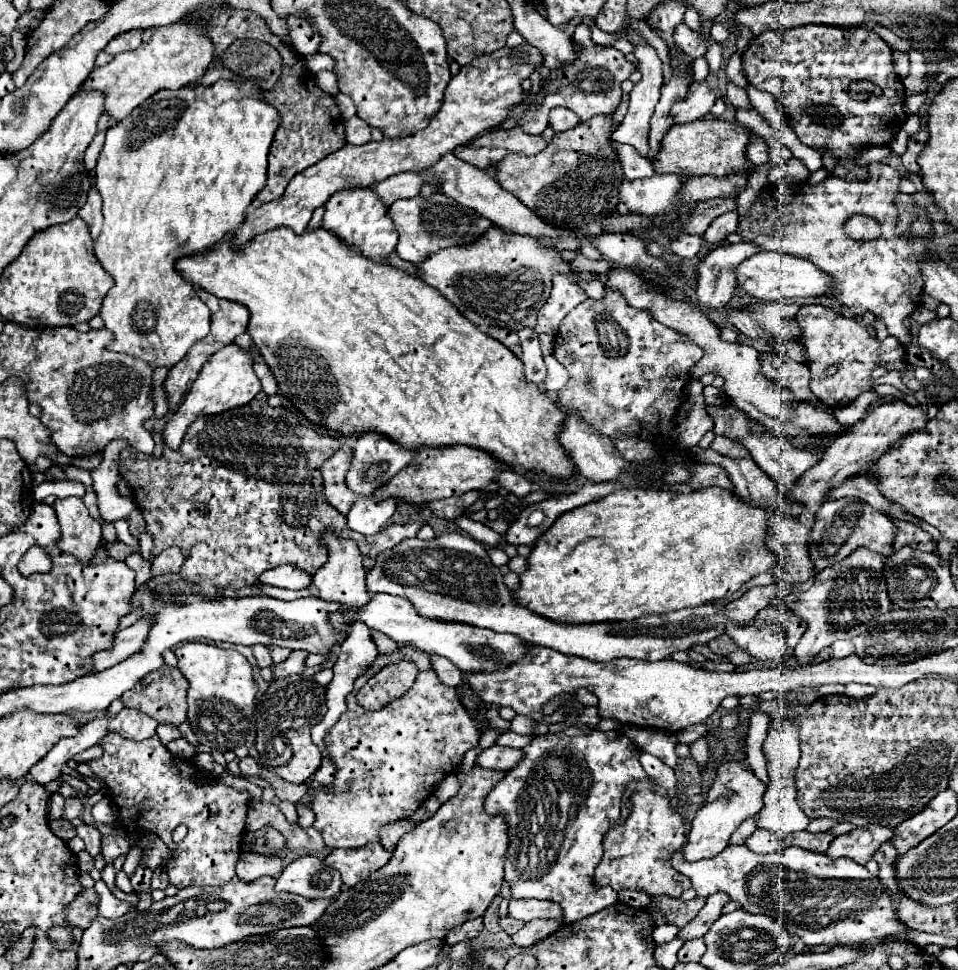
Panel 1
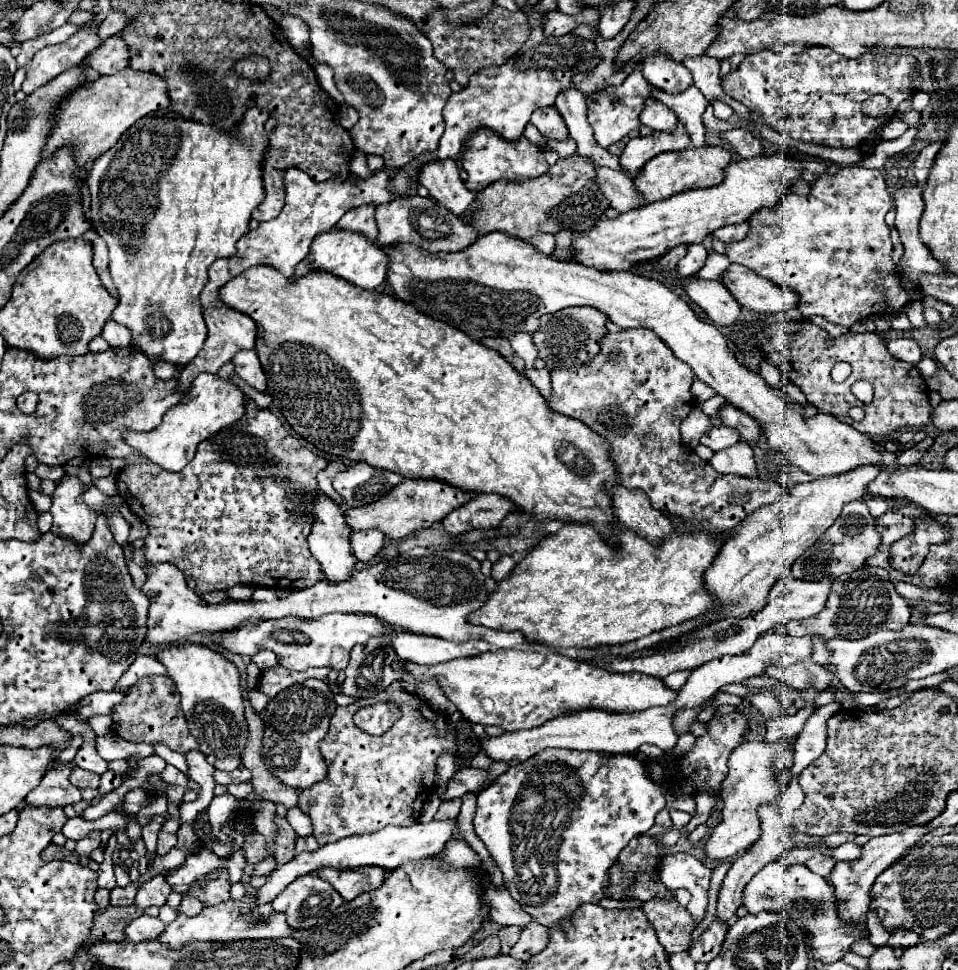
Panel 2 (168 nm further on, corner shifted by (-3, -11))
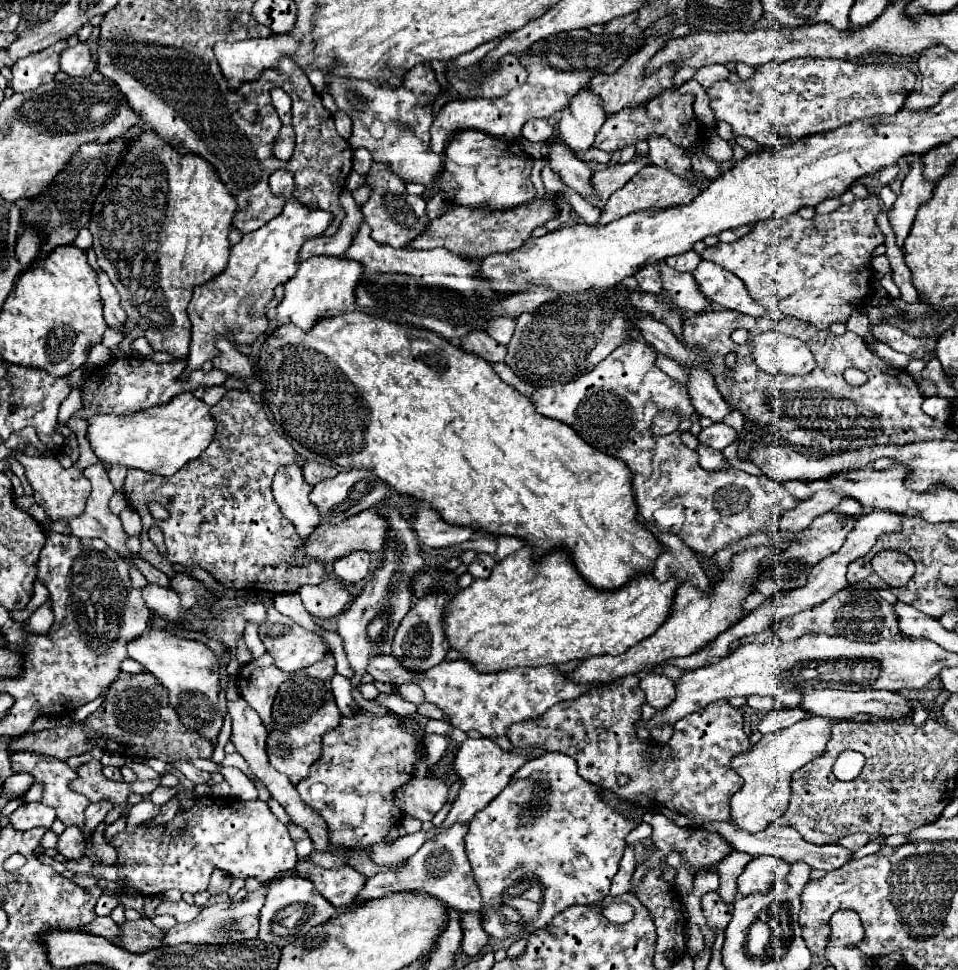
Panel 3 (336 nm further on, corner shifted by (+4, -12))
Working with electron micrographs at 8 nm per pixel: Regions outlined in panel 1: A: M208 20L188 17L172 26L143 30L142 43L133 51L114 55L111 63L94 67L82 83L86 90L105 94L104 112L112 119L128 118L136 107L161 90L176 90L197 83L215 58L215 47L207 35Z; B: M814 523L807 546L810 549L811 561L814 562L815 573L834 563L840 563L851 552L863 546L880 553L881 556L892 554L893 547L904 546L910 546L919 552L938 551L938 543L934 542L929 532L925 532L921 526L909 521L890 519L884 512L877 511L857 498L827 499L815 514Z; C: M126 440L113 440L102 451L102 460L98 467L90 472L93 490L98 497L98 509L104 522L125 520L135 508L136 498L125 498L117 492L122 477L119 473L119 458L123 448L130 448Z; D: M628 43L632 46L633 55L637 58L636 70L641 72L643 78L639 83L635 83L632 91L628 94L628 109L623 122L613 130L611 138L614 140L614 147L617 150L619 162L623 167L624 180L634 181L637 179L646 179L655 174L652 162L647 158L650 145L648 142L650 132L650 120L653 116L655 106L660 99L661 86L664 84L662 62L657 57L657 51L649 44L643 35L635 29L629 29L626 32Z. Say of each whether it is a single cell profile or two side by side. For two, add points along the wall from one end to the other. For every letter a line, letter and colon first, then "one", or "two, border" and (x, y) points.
A: one
B: two, border (894, 520), (896, 533), (891, 543), (893, 546)
C: one
D: two, border (615, 143), (618, 141), (629, 144), (645, 158)

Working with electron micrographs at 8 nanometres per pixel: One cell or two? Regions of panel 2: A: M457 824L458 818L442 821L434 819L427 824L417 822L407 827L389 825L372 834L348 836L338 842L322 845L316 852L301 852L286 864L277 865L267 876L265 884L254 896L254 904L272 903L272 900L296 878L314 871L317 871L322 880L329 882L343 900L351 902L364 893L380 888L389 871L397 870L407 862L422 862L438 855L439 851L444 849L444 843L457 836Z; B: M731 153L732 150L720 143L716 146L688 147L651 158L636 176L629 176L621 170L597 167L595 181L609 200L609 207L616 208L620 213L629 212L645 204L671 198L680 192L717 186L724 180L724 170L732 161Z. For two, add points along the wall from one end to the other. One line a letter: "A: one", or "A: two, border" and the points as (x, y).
A: two, border (316, 870), (325, 866), (339, 869), (354, 869), (364, 865), (375, 865), (388, 871)
B: two, border (632, 176), (632, 185), (642, 195), (645, 203)

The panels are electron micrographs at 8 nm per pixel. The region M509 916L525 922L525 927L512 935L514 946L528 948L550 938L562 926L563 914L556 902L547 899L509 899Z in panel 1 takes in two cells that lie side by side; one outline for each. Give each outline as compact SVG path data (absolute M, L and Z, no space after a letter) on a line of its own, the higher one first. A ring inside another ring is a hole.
M526 898L509 899L509 916L520 919L521 922L534 921L536 919L562 920L561 907L556 902L547 899Z
M536 919L525 922L525 927L512 935L513 944L522 949L532 947L542 939L550 938L562 924L562 920L555 919Z

